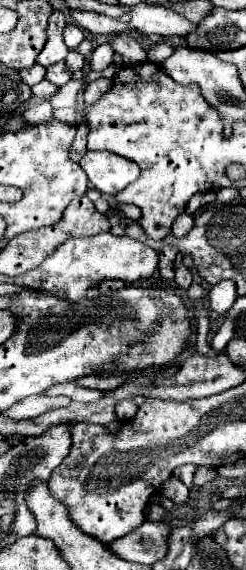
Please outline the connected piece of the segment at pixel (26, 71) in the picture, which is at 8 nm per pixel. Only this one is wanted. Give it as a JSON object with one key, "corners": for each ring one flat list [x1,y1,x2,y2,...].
{"corners":[[35,62,31,68,23,68,23,70,19,70,19,76,21,76,21,80,23,80,25,84,35,86,37,82,41,82,41,80,45,78,45,68,43,68,41,64]]}

